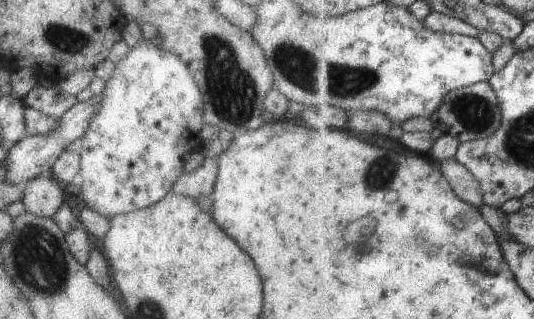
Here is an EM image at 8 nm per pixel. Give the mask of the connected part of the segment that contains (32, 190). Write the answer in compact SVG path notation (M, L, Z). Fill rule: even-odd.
M48 174L31 179L24 184L26 210L38 217L52 218L63 205L63 190L57 185L58 180Z

